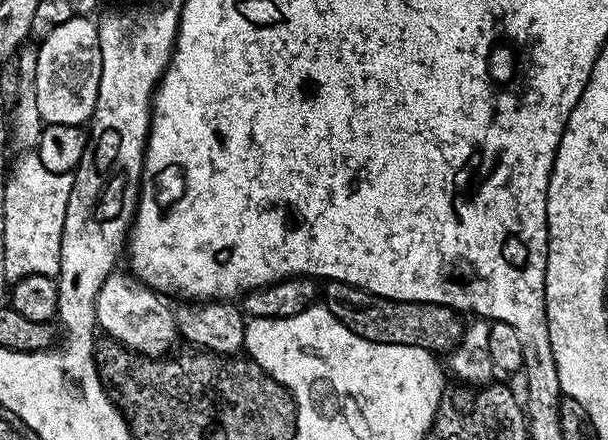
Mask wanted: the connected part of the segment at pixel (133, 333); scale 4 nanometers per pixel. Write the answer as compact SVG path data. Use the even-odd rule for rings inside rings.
M114 272L100 279L95 290L92 313L97 314L96 325L102 326L104 333L116 342L145 354L148 358L159 358L170 353L169 350L179 342L177 316L174 309L165 304L166 299L156 290L138 282L128 273ZM126 274L126 275L125 275ZM102 281L102 282L101 282Z

